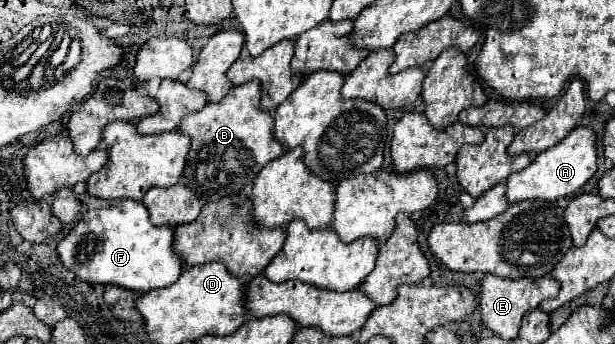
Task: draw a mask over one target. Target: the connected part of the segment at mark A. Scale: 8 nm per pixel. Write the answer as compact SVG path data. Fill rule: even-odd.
M576 126L562 142L554 148L548 148L534 156L532 164L522 172L516 172L508 178L506 196L510 202L520 200L558 200L576 194L598 170L598 154L596 154L596 134L592 128Z

